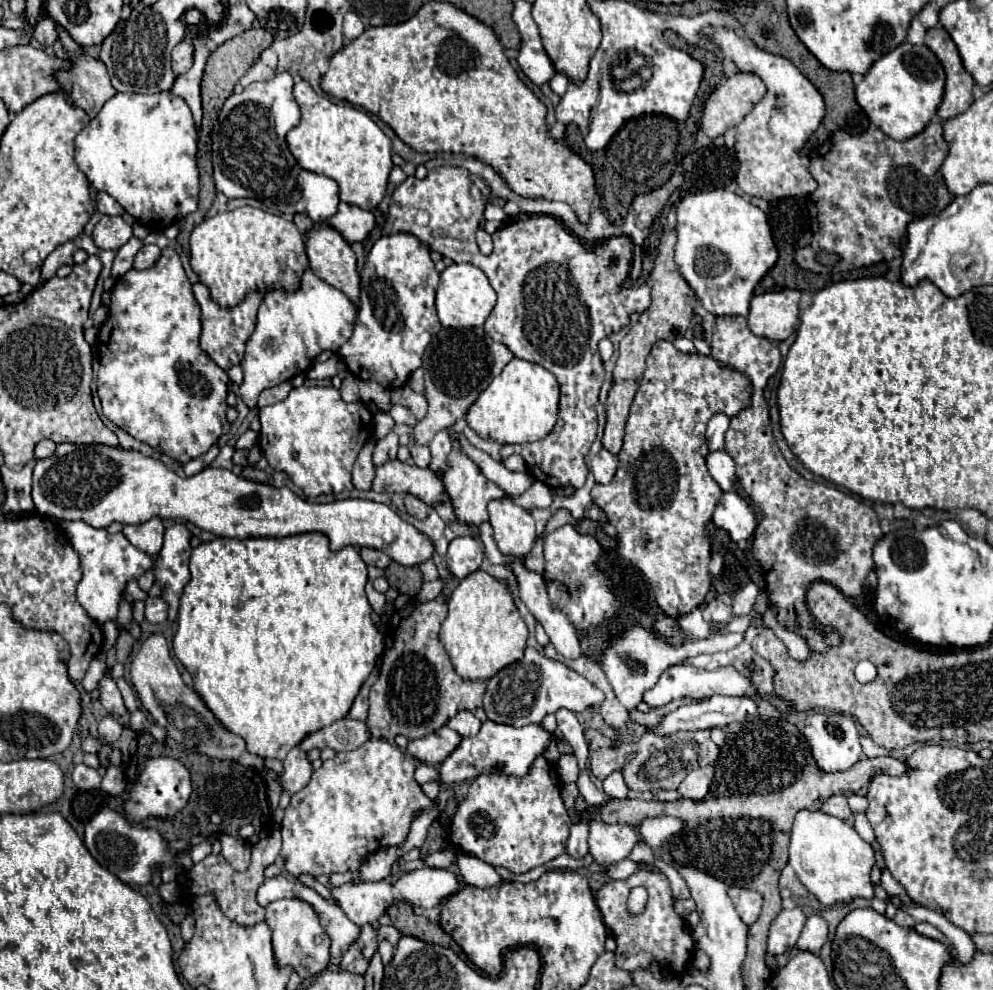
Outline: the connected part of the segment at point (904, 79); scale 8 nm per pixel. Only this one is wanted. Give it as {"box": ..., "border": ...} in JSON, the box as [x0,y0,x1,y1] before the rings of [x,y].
{"box":[855,44,945,140],"border":[[[901,44],[871,66],[865,78],[855,86],[855,98],[877,128],[893,140],[907,140],[919,134],[937,114],[943,86],[945,72],[937,56],[927,46]]]}

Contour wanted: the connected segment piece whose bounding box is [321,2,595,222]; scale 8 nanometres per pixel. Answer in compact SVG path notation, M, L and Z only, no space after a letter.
M427 2L409 22L397 26L367 28L359 38L333 54L327 74L321 76L321 88L337 100L379 116L417 152L463 152L475 156L493 166L513 192L525 198L567 202L581 222L589 218L595 198L591 166L567 146L549 138L545 104L519 80L493 30L449 2Z

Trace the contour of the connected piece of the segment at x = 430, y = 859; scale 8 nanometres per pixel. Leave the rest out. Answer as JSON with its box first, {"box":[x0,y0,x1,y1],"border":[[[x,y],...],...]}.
{"box":[423,848,457,868],"border":[[[445,848],[445,850],[423,856],[423,862],[425,862],[425,866],[433,866],[433,868],[449,868],[451,864],[457,862],[457,854],[449,848]]]}

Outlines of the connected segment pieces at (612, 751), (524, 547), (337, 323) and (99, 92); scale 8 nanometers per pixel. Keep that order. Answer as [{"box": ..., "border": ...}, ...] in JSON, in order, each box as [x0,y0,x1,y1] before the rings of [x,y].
[{"box":[591,730,719,792],"border":[[[711,730],[699,732],[681,732],[673,738],[661,738],[655,734],[643,734],[637,742],[621,742],[615,748],[599,748],[591,754],[591,772],[605,780],[613,772],[621,772],[629,790],[635,792],[659,792],[659,790],[677,790],[691,764],[709,766],[719,758],[719,748],[711,740]]]},{"box":[487,498,537,556],"border":[[[495,498],[487,504],[487,510],[499,550],[511,556],[525,556],[537,540],[531,512],[511,498]]]},{"box":[241,268,357,408],"border":[[[311,268],[301,276],[297,290],[269,290],[259,306],[257,326],[247,342],[245,356],[241,362],[243,384],[241,398],[249,408],[257,406],[257,398],[265,388],[273,388],[281,382],[291,380],[297,374],[305,374],[311,368],[315,356],[323,350],[337,352],[353,332],[357,308],[349,298],[317,278]]]},{"box":[57,26,117,118],"border":[[[59,26],[59,38],[63,40],[63,46],[69,50],[69,60],[73,62],[73,70],[57,74],[57,80],[63,82],[65,94],[69,94],[75,104],[83,108],[89,114],[89,118],[95,118],[97,112],[103,108],[103,104],[111,96],[115,96],[117,90],[111,86],[105,64],[87,58],[61,26]]]}]

